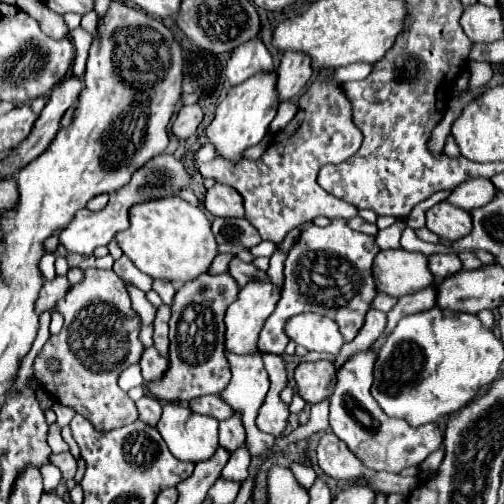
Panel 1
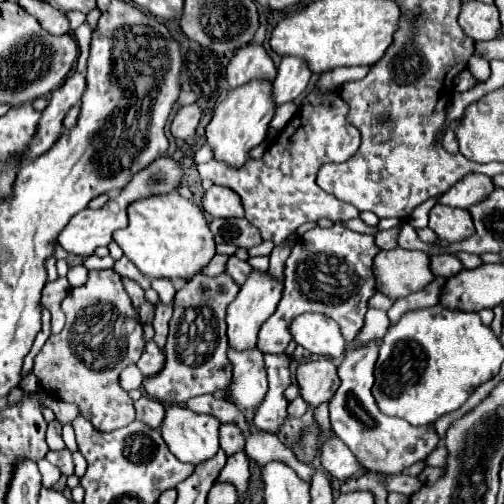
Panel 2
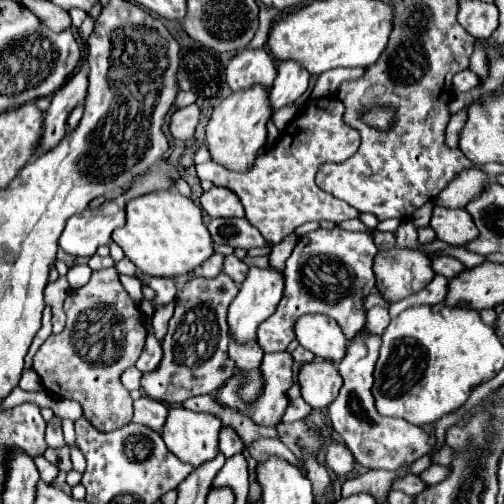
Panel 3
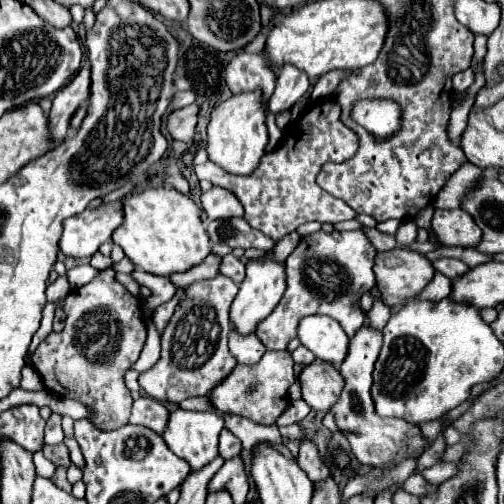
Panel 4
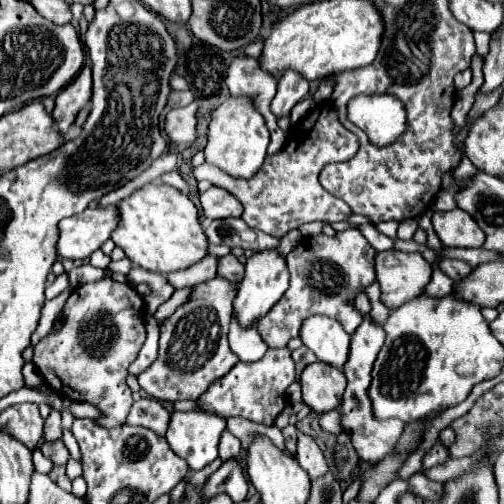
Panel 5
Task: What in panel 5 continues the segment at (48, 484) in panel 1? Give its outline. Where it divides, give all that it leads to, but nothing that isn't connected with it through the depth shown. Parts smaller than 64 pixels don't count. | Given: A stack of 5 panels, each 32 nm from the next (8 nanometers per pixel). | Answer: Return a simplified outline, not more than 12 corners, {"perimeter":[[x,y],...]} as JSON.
{"perimeter":[[34,450],[34,468],[38,472],[48,474],[52,464],[44,454]]}

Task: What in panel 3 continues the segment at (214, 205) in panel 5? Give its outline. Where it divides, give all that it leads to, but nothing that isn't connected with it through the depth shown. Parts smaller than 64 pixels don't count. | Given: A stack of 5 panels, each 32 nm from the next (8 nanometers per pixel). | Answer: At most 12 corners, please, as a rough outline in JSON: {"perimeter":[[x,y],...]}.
{"perimeter":[[212,186],[200,198],[210,218],[244,216],[234,192]]}

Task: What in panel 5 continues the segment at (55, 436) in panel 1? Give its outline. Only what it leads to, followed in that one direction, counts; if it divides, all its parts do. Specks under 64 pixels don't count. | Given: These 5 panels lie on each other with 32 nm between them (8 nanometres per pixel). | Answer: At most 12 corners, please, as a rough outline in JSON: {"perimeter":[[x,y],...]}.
{"perimeter":[[54,409],[45,419],[44,438],[62,438],[61,414]]}

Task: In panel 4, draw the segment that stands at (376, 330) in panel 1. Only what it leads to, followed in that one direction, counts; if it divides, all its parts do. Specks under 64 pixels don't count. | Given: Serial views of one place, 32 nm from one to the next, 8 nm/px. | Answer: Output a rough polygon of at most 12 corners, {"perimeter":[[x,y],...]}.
{"perimeter":[[376,286],[370,290],[374,306],[368,312],[372,326],[382,330],[390,318],[390,308],[380,300]]}

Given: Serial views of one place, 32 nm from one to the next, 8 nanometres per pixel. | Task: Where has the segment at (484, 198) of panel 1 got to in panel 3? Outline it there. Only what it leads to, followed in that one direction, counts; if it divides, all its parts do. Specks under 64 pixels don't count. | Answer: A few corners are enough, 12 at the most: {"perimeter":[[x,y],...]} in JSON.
{"perimeter":[[466,168],[436,196],[434,204],[464,208],[488,176]]}

